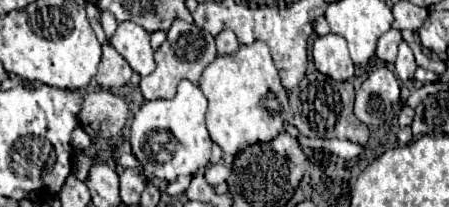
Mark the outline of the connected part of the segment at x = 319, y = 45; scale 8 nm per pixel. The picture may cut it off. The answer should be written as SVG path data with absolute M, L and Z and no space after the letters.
M335 33L317 37L313 43L313 63L319 73L335 81L347 81L355 75L355 65L347 51L347 41Z

